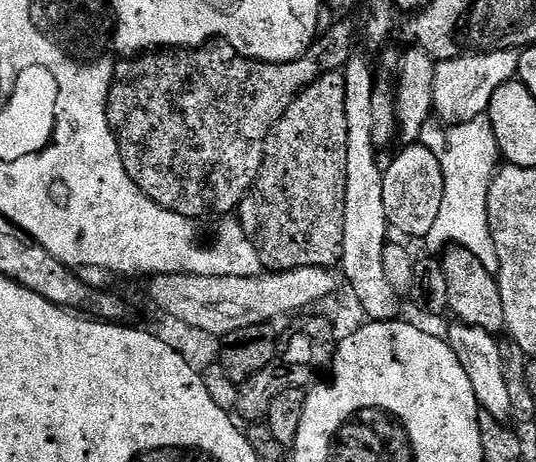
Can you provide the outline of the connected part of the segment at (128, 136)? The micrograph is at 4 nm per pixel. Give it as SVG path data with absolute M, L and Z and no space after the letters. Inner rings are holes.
M346 22L326 29L296 61L255 61L219 39L190 49L148 51L121 60L108 93L108 122L132 182L151 201L183 217L219 218L231 214L231 209L239 210L240 202L260 174L264 144L282 115L286 115L290 103L322 75L341 72L353 55L352 29Z

